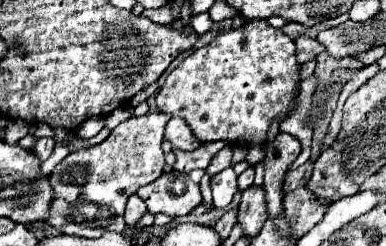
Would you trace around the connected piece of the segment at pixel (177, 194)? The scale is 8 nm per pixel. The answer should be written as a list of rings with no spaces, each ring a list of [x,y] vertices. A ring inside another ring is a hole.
[[[163,173],[153,183],[141,187],[137,195],[145,201],[149,213],[165,213],[173,217],[181,217],[191,213],[197,205],[201,205],[199,185],[189,179],[187,173]]]

